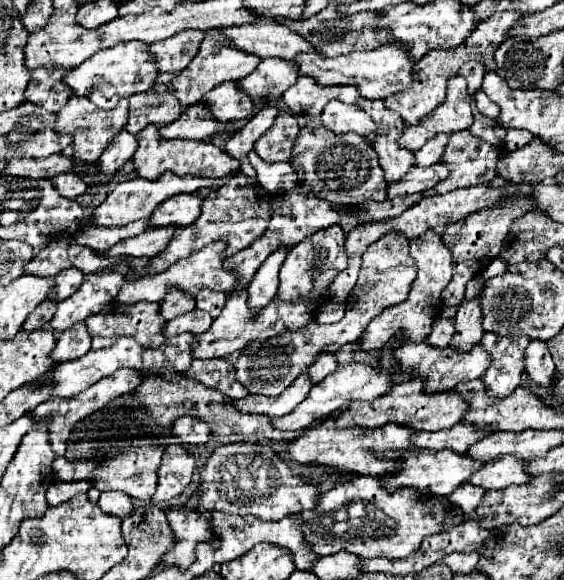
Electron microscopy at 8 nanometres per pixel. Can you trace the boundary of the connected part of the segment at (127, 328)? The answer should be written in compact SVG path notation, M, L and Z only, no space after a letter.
M147 301L133 303L133 305L111 303L111 305L107 305L107 309L103 309L103 313L97 313L95 317L87 317L85 327L87 327L87 333L93 339L93 347L91 349L109 347L119 337L133 337L145 349L155 349L165 341L165 337L161 335L163 327L165 327L165 321L163 321L163 317L159 313L159 303L147 303Z

